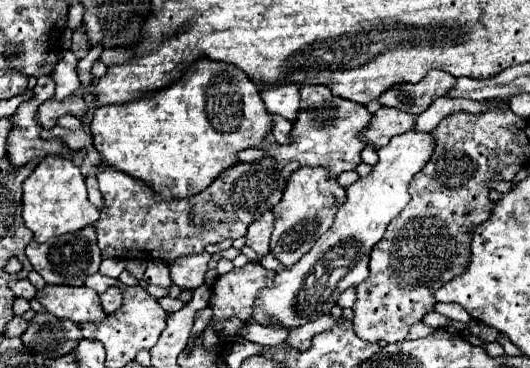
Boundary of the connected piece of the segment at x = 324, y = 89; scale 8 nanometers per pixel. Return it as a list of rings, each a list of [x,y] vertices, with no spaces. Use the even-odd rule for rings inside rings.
[[[302,84],[300,86],[300,102],[302,108],[298,110],[298,118],[294,120],[294,128],[290,132],[290,140],[288,144],[278,144],[272,142],[266,148],[266,156],[256,160],[256,162],[238,162],[230,168],[226,168],[226,172],[222,172],[222,176],[218,176],[218,180],[214,180],[206,190],[202,190],[200,194],[194,194],[186,200],[180,198],[170,198],[170,200],[162,200],[154,188],[146,186],[142,180],[134,180],[132,176],[110,168],[110,166],[100,166],[96,172],[96,178],[100,182],[100,192],[104,196],[104,208],[100,210],[100,220],[94,224],[96,232],[98,232],[98,246],[102,248],[102,256],[104,258],[138,258],[138,260],[164,260],[164,262],[172,262],[174,258],[178,258],[180,254],[199,254],[204,251],[208,244],[218,244],[226,238],[240,238],[246,234],[246,228],[258,220],[264,212],[272,210],[280,198],[282,192],[286,188],[288,178],[292,176],[294,170],[302,168],[302,166],[322,166],[330,172],[330,176],[338,176],[346,170],[354,170],[362,160],[360,160],[360,152],[364,148],[364,142],[358,138],[358,132],[362,128],[366,128],[366,124],[370,122],[372,114],[358,102],[350,102],[344,100],[340,96],[334,96],[330,92],[328,86],[318,84],[318,86],[308,86]]]

